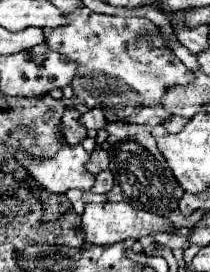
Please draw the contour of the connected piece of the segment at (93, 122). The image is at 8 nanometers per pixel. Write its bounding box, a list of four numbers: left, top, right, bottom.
[80,109,106,131]

